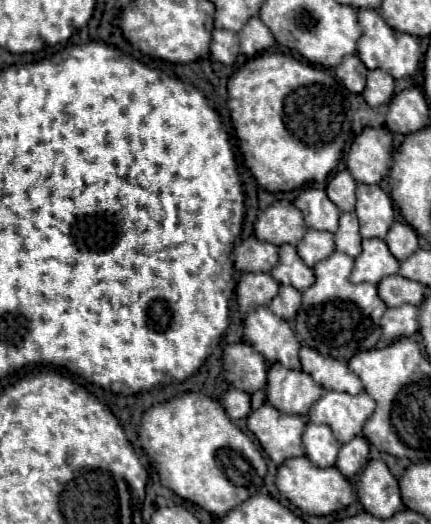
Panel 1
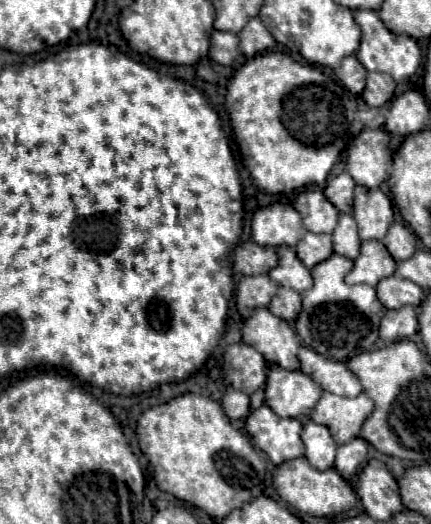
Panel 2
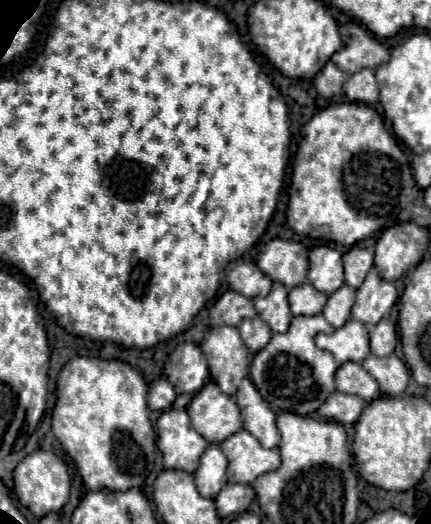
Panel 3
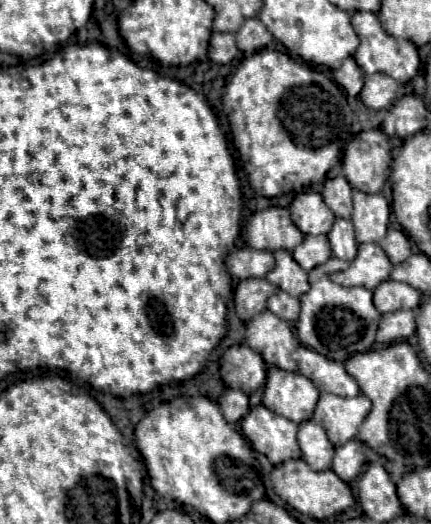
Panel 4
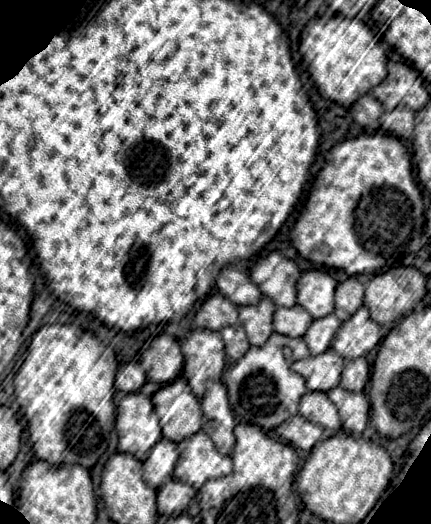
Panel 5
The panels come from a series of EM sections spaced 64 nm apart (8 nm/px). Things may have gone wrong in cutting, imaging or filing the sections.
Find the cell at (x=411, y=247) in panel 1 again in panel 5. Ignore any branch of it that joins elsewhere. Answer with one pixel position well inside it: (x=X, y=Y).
(x=355, y=374)

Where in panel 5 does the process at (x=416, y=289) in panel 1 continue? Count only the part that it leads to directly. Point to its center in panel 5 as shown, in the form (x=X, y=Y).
(x=317, y=407)

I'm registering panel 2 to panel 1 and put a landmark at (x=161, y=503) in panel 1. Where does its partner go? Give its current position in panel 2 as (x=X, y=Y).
(x=161, y=503)

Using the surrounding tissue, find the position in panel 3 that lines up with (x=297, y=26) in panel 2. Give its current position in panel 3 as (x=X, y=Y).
(x=404, y=99)

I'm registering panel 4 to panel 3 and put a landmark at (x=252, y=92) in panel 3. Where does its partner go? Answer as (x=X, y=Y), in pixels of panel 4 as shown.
(x=162, y=96)

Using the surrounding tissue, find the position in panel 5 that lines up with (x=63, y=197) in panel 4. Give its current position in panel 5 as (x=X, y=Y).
(x=149, y=110)

